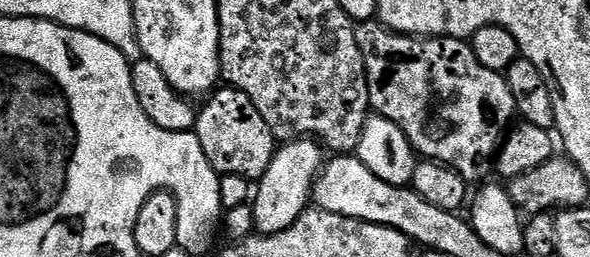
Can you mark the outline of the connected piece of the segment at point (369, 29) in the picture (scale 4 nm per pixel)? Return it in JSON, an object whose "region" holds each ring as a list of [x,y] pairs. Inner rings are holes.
{"region":[[[375,19],[361,20],[356,24],[356,41],[358,42],[358,50],[362,50],[362,58],[364,59],[364,69],[368,79],[368,103],[371,111],[377,116],[398,124],[406,134],[408,141],[411,142],[412,147],[416,149],[421,157],[447,164],[449,168],[454,169],[459,176],[463,176],[469,182],[480,179],[480,181],[483,181],[485,179],[483,176],[488,171],[490,173],[493,171],[494,157],[502,143],[502,137],[509,131],[510,125],[513,123],[513,121],[511,122],[512,116],[514,120],[517,115],[514,94],[510,94],[507,79],[501,73],[486,70],[486,66],[482,66],[478,62],[471,43],[454,36],[429,36],[427,38],[406,36],[403,32],[393,32],[392,29],[385,28],[379,19]]]}

